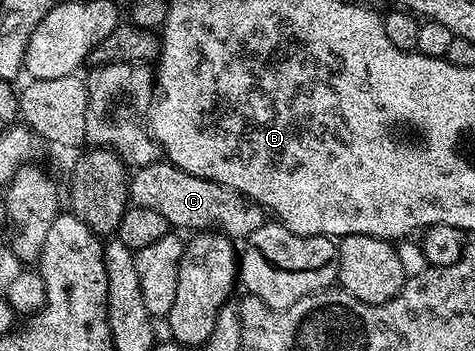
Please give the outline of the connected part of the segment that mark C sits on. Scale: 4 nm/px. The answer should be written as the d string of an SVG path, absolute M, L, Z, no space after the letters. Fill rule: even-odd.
M157 159L149 165L139 166L131 174L128 195L132 205L150 207L150 211L158 211L158 215L162 215L162 219L166 219L169 226L177 230L215 231L233 239L248 239L266 220L264 208L250 198L243 197L238 191L222 183L190 175L167 159Z

